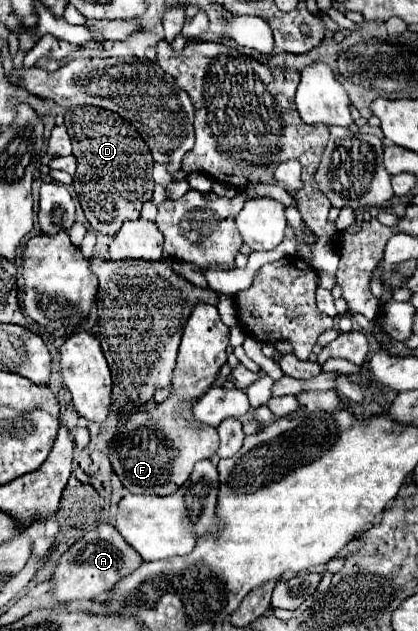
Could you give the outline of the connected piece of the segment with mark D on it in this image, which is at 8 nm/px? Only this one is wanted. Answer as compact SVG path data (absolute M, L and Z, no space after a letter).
M90 105L76 107L66 113L64 125L72 139L74 157L78 161L72 185L90 229L104 235L116 235L126 219L140 217L142 201L128 197L146 197L146 201L152 199L152 155L144 139L138 137L136 129L112 111Z

